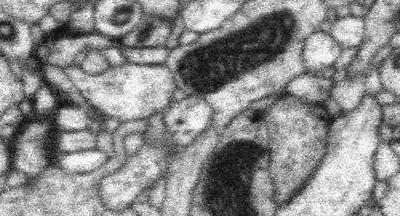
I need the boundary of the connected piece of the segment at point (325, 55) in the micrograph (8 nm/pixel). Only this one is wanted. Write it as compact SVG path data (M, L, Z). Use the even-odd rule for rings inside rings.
M317 30L304 40L303 65L307 73L321 72L335 65L344 48L330 33Z

